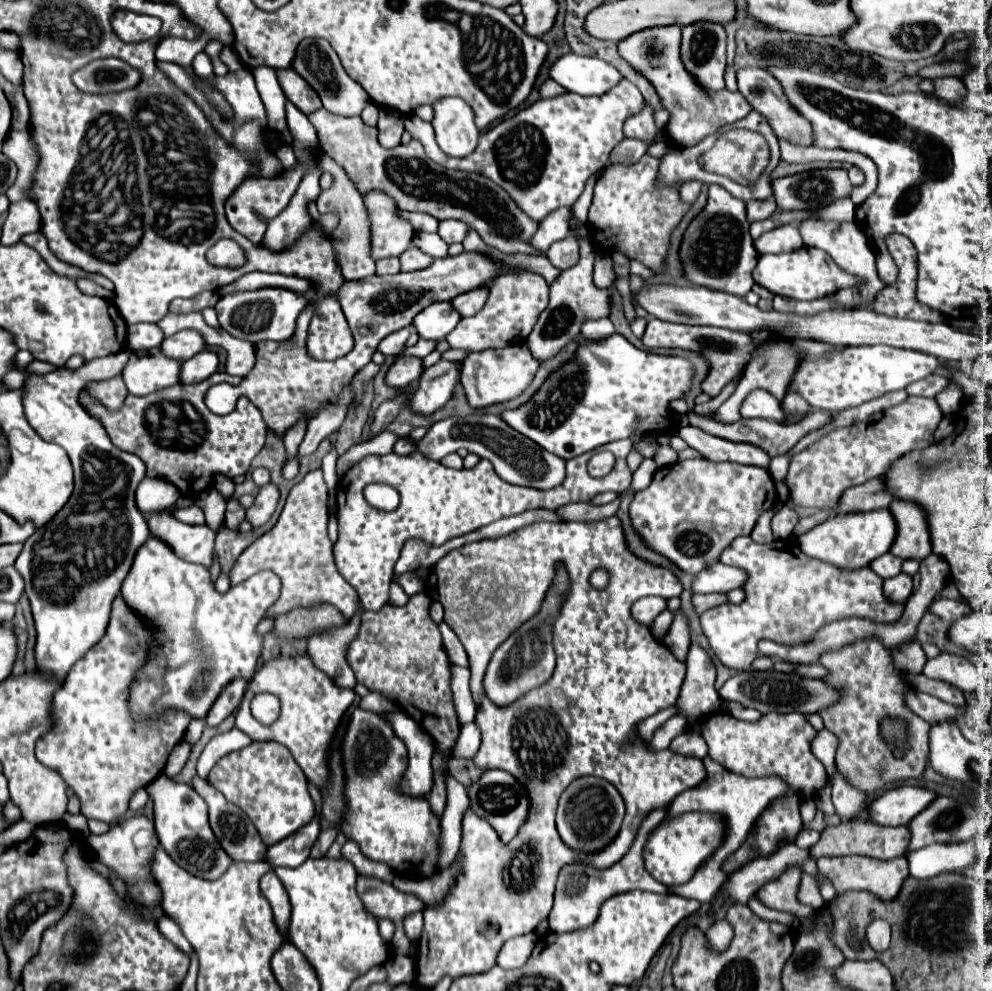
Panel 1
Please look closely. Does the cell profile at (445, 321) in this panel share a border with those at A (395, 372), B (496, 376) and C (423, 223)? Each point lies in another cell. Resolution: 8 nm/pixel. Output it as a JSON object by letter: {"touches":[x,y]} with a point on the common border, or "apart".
{"A":"apart","B":"apart","C":"apart"}

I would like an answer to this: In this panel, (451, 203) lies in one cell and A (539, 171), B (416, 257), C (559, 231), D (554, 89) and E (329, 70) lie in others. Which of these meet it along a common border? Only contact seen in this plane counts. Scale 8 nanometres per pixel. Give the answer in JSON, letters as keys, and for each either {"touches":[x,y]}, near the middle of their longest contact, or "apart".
{"A":{"touches":[479,173]},"B":"apart","C":{"touches":[532,243]},"D":"apart","E":{"touches":[339,114]}}

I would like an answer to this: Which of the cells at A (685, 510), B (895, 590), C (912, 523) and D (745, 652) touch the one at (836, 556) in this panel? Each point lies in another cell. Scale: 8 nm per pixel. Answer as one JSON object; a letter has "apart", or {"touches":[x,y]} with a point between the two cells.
{"A":"apart","B":"apart","C":{"touches":[895,528]},"D":{"touches":[825,562]}}

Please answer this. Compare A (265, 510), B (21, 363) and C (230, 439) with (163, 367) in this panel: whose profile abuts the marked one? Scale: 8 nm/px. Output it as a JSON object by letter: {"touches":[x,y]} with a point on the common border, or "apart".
{"A":"apart","B":{"touches":[126,363]},"C":{"touches":[152,392]}}

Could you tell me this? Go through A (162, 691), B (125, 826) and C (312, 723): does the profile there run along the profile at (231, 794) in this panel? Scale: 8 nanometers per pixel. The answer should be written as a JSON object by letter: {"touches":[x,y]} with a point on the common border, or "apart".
{"A":"apart","B":"apart","C":{"touches":[290,754]}}

